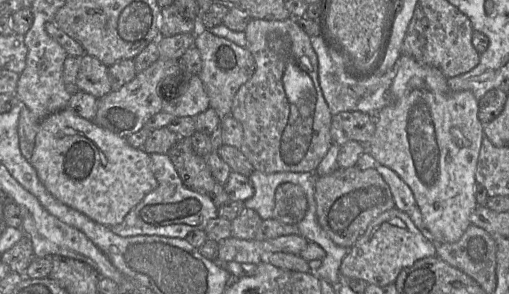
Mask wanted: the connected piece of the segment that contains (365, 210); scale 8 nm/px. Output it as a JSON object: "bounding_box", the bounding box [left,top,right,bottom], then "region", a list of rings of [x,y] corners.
{"bounding_box":[314,166,395,249],"region":[[[356,166],[338,167],[332,173],[317,176],[314,187],[316,215],[320,227],[336,245],[347,249],[351,248],[357,239],[365,233],[367,227],[375,218],[395,207],[390,187],[376,168],[361,170]]]}

